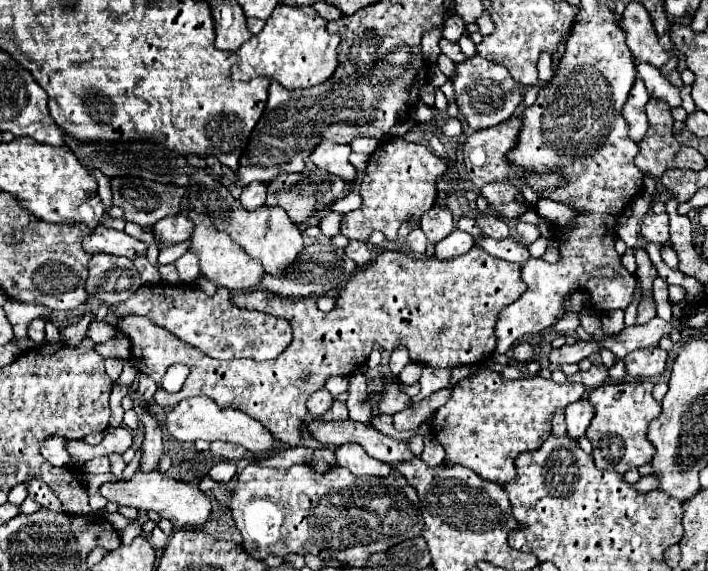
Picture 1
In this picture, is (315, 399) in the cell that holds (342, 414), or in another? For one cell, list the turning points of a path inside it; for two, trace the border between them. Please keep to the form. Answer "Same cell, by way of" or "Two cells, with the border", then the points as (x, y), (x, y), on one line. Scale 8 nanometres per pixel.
Two cells, with the border (321, 419), (322, 414), (325, 414), (328, 410), (330, 410), (332, 404), (335, 401)

